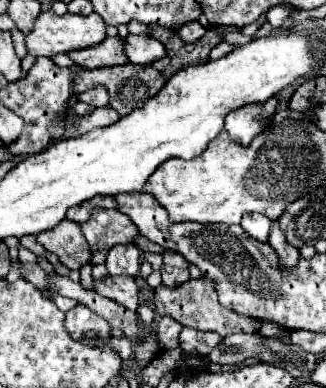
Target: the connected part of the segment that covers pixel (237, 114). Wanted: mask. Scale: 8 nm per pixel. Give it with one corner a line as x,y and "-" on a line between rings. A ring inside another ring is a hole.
274,98
260,104
246,104
226,116
224,130
230,134
232,140
240,140
244,146
250,146
254,136
266,130
274,114
276,114

